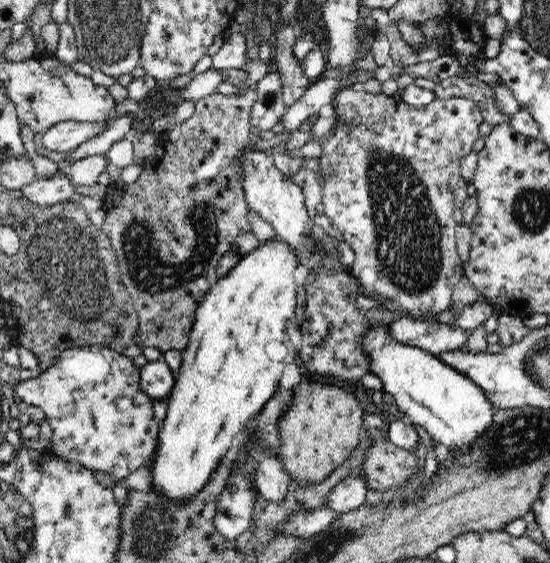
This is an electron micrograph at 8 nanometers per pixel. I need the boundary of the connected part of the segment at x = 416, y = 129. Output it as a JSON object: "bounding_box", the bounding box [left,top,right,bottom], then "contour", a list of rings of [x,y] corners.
{"bounding_box":[316,85,484,320],"contour":[[[351,85],[339,88],[336,92],[335,116],[337,116],[337,122],[335,122],[333,130],[323,134],[323,138],[321,138],[321,146],[323,146],[323,154],[319,158],[321,174],[316,174],[316,176],[319,179],[319,183],[321,183],[322,200],[317,214],[325,214],[327,218],[330,218],[330,222],[341,232],[347,244],[357,254],[355,260],[353,260],[352,274],[354,274],[356,280],[361,282],[363,294],[369,296],[369,298],[377,298],[377,300],[383,298],[385,302],[391,302],[391,304],[385,304],[383,310],[391,310],[391,312],[399,312],[401,316],[409,316],[409,318],[415,318],[415,320],[423,320],[423,318],[435,316],[439,312],[445,313],[445,310],[449,309],[453,286],[464,275],[464,263],[459,257],[457,239],[455,238],[457,222],[453,219],[453,210],[456,208],[455,194],[453,192],[455,192],[455,188],[461,180],[461,162],[463,162],[465,156],[471,154],[475,141],[480,137],[479,126],[483,124],[484,117],[482,110],[479,109],[479,106],[473,100],[458,97],[447,100],[436,99],[432,104],[423,107],[423,110],[415,110],[415,108],[408,105],[407,110],[403,110],[401,116],[407,116],[407,112],[409,112],[409,124],[407,124],[405,136],[401,136],[395,130],[399,126],[393,124],[393,122],[401,122],[401,118],[397,118],[399,112],[385,112],[385,108],[388,106],[387,98],[389,96],[385,96],[383,92],[381,94],[369,94],[365,90],[355,90],[355,88],[351,88]]]}

